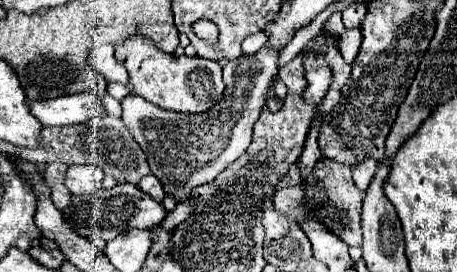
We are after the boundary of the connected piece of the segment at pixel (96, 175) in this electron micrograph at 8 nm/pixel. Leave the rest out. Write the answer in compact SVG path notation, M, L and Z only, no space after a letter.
M70 165L66 171L64 185L72 195L90 195L100 191L104 173L96 165Z

